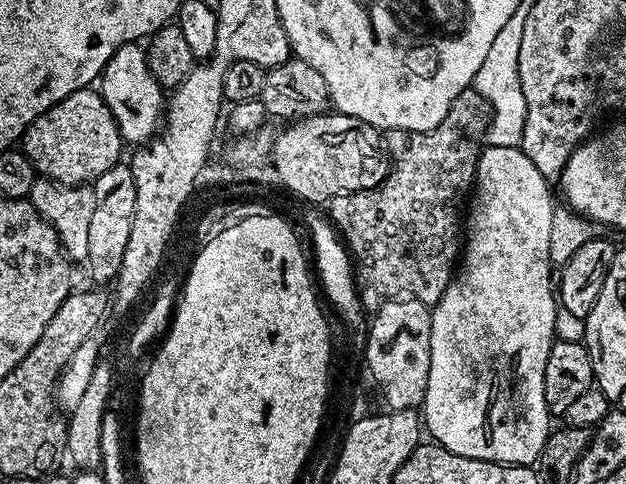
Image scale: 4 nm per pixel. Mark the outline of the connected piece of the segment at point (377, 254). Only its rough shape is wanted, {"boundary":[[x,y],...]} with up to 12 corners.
{"boundary":[[390,131],[374,190],[330,221],[374,312],[434,304],[461,254],[478,149]]}

